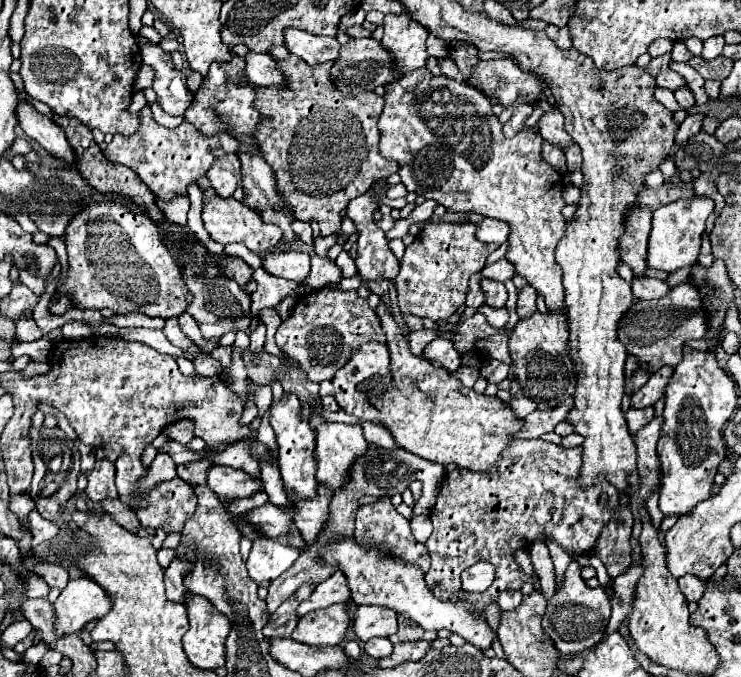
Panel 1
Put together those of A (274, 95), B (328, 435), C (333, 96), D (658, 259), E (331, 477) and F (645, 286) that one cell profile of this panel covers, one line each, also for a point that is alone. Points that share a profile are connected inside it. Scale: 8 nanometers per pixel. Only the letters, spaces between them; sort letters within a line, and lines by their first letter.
A C
B E
D
F

